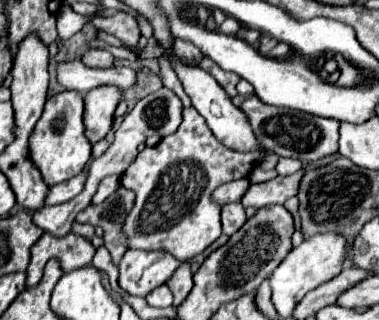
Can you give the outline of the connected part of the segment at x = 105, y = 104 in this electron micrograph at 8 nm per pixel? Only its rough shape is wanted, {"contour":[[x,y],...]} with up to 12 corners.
{"contour":[[121,90],[85,94],[85,136],[97,144],[113,126]]}

